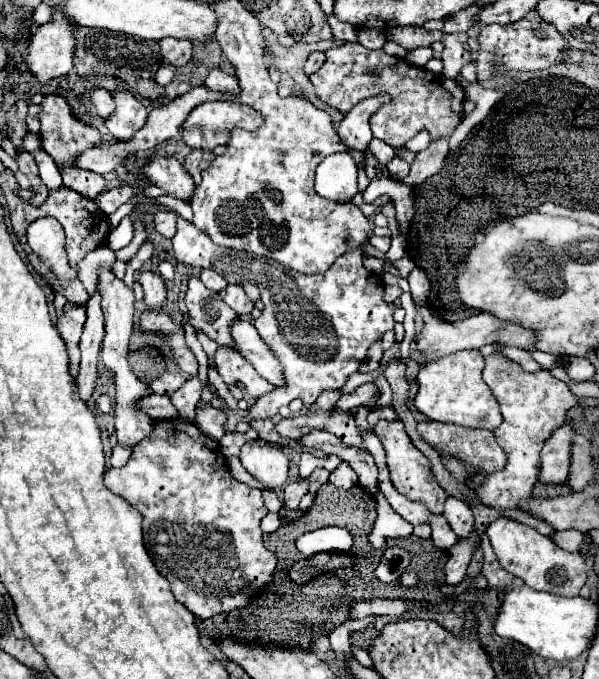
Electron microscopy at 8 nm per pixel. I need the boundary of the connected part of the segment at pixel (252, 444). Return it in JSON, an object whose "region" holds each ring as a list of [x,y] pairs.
{"region":[[[247,441],[241,447],[239,459],[243,467],[265,485],[265,489],[281,487],[287,481],[289,455],[281,447],[261,441]]]}

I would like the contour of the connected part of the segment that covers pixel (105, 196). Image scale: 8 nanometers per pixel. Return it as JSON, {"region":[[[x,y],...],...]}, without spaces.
{"region":[[[117,187],[117,189],[109,189],[109,191],[101,193],[101,195],[97,195],[97,197],[95,197],[95,203],[97,203],[97,207],[99,207],[105,215],[109,215],[109,213],[113,213],[119,205],[127,203],[131,197],[133,197],[131,187]]]}

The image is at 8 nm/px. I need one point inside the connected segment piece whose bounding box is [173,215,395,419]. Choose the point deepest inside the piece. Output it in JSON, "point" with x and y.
{"point":[320,327]}

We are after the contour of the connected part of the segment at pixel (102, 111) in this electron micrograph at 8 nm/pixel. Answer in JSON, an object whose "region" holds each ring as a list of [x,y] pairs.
{"region":[[[95,89],[93,95],[91,95],[91,103],[95,105],[97,115],[99,115],[101,119],[107,119],[109,115],[115,113],[115,101],[113,101],[111,93],[107,93],[105,89]]]}

